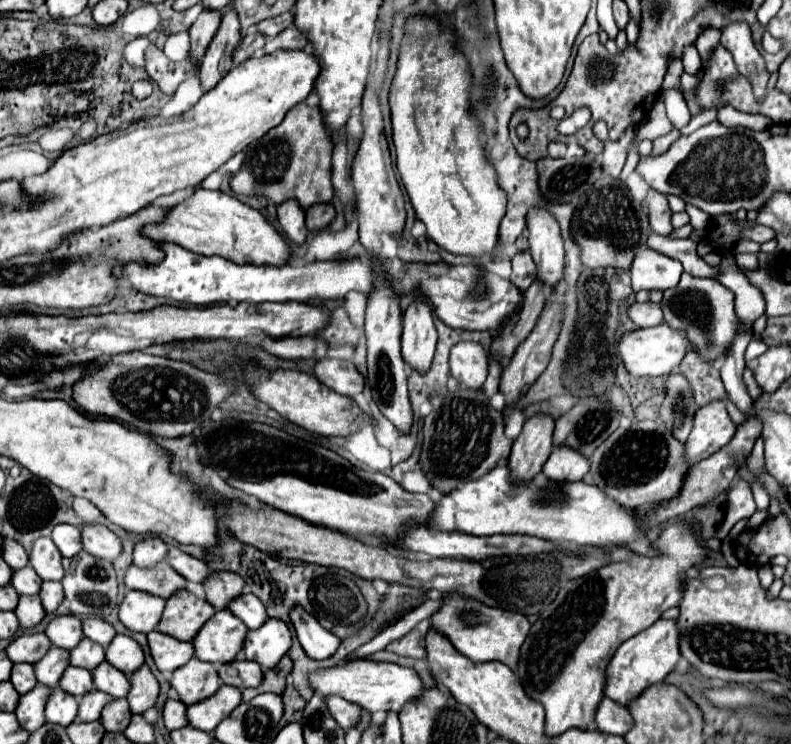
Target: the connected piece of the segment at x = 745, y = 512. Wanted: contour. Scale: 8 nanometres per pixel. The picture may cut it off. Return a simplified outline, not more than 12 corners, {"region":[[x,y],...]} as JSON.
{"region":[[737,480],[727,494],[727,516],[715,538],[755,512],[751,486]]}

